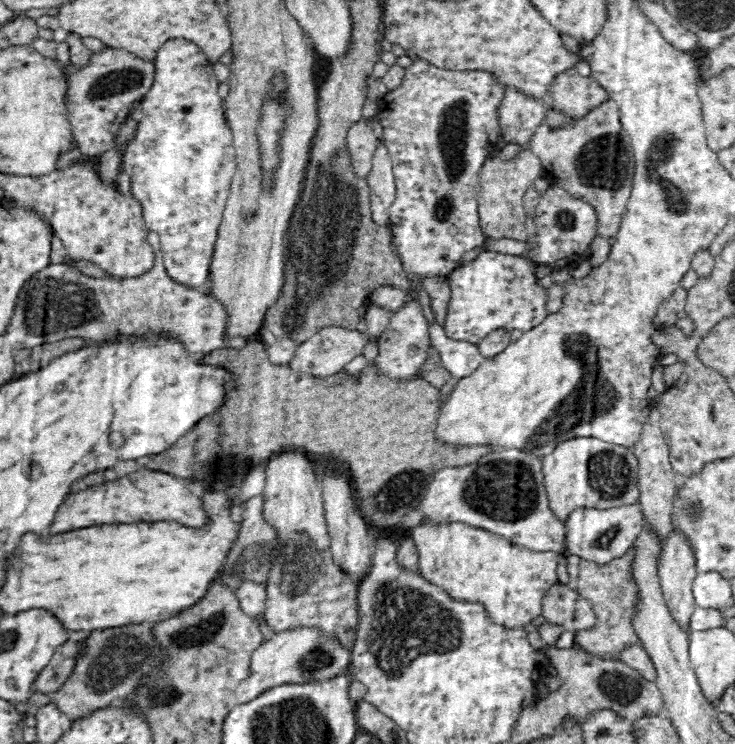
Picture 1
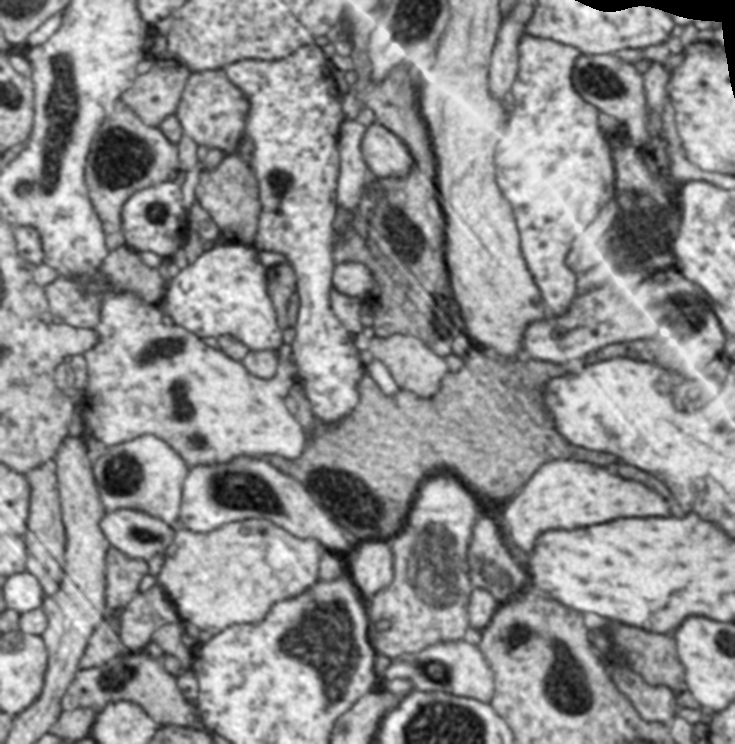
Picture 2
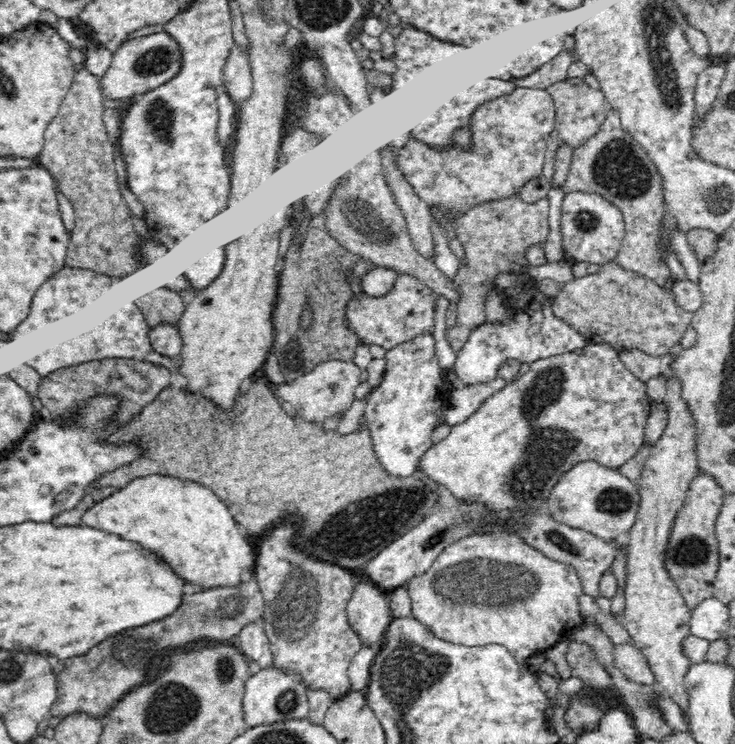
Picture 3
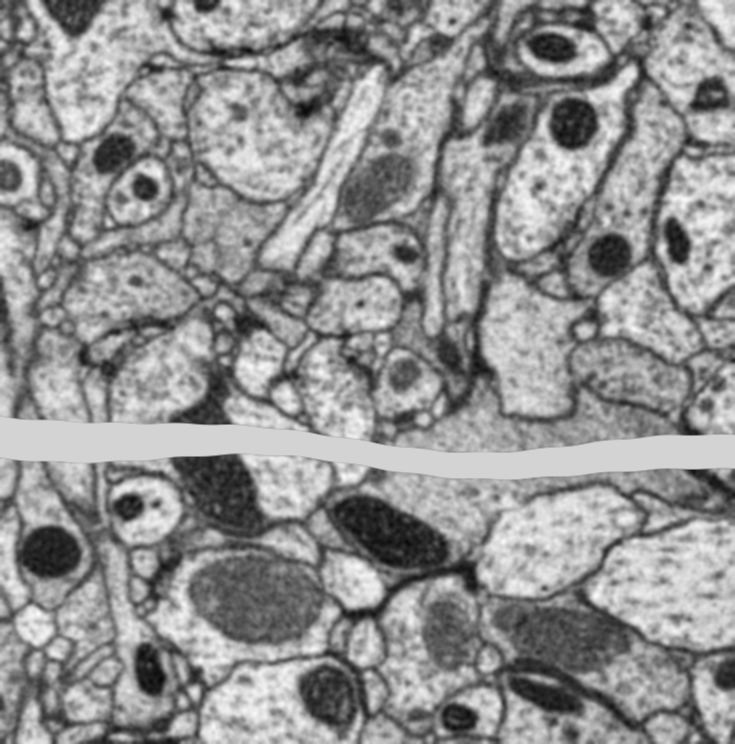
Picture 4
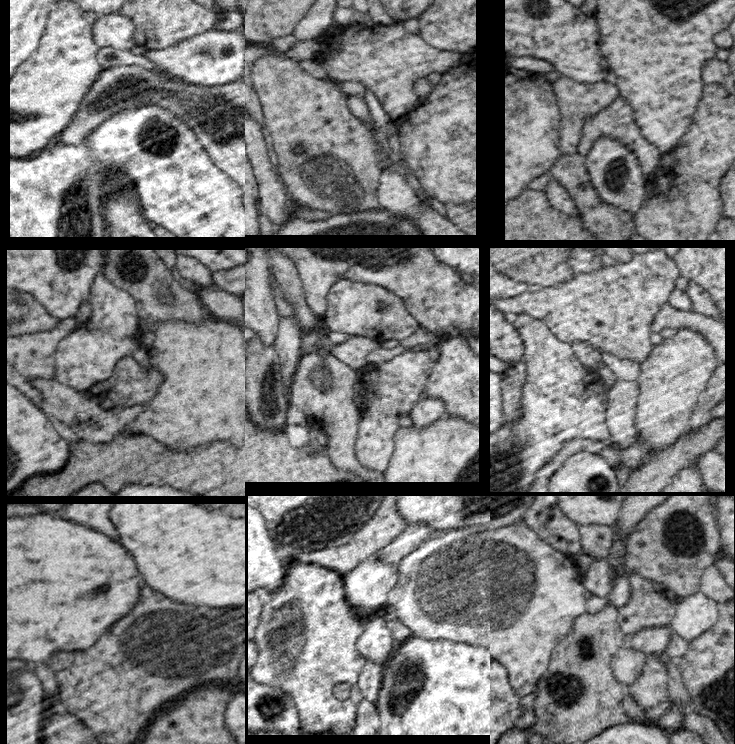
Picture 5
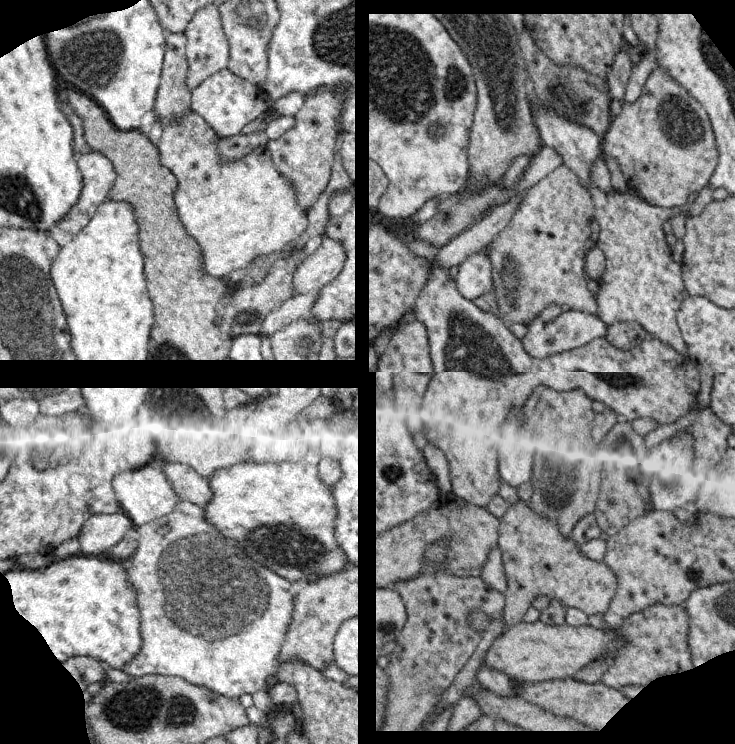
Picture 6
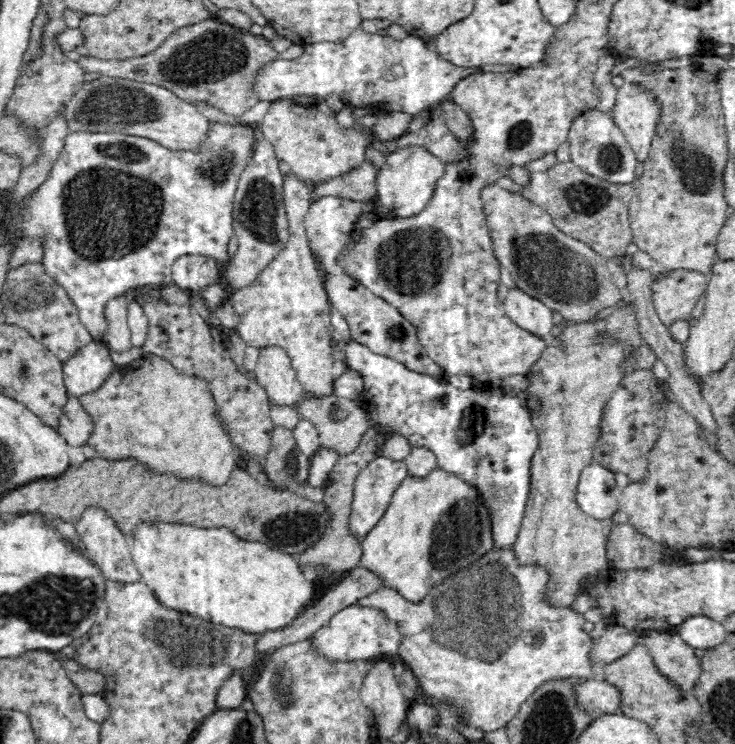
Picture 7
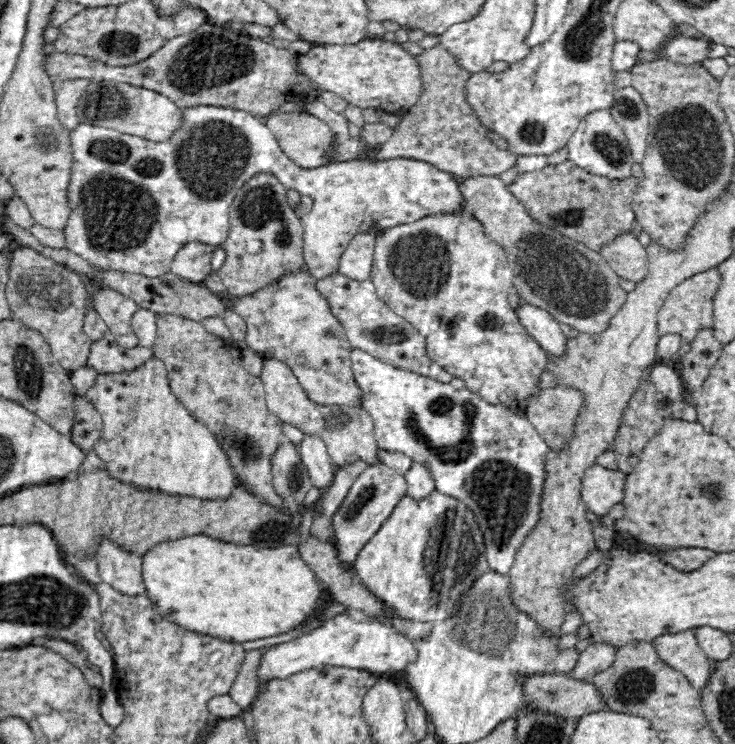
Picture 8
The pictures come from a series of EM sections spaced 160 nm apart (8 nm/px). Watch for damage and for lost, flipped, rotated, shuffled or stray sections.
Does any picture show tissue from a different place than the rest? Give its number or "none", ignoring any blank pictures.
none

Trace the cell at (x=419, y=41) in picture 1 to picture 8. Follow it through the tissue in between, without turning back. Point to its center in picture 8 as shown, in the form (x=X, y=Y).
(x=498, y=34)

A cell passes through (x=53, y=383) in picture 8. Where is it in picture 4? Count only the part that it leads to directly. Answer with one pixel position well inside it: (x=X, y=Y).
(x=717, y=334)

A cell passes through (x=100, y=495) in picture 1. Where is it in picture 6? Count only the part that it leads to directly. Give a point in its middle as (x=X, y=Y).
(x=97, y=275)

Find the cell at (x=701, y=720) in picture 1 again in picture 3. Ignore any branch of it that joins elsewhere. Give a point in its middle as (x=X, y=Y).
(x=659, y=621)

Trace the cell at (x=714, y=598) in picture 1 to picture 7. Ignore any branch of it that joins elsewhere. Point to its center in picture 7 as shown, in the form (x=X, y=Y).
(x=698, y=632)

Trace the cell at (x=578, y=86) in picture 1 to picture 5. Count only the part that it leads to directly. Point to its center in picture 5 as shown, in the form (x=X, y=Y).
(x=576, y=100)

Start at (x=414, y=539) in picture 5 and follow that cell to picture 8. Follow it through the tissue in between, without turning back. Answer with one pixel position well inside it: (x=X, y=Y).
(x=244, y=691)

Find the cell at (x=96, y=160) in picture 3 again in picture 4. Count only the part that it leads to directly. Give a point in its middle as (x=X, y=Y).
(x=626, y=203)

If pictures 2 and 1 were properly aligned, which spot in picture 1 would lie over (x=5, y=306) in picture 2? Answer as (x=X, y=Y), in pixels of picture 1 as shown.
(x=724, y=312)

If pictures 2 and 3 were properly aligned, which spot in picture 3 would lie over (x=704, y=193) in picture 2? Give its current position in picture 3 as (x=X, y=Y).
(x=31, y=180)

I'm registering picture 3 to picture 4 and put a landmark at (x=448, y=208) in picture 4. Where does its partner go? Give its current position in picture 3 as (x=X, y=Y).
(x=293, y=235)

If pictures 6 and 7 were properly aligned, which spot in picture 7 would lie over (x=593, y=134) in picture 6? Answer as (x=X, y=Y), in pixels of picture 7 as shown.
(x=249, y=51)

